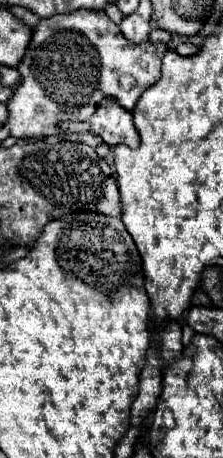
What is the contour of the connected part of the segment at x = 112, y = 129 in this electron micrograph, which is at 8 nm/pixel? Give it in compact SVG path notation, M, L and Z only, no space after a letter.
M110 98L102 100L102 104L98 104L98 108L96 108L94 116L90 116L90 120L86 120L86 122L66 120L66 122L58 124L58 128L62 132L72 132L72 134L94 132L94 134L102 136L102 140L110 146L128 144L130 148L138 148L138 144L140 144L138 132L132 122L132 114L128 110L124 110L116 100L110 100Z

